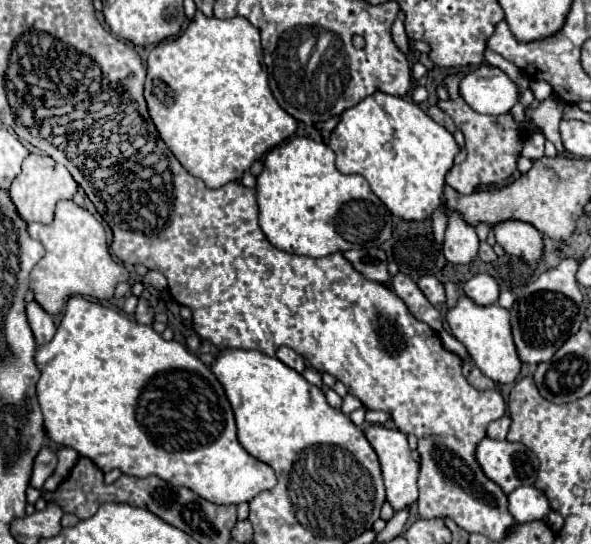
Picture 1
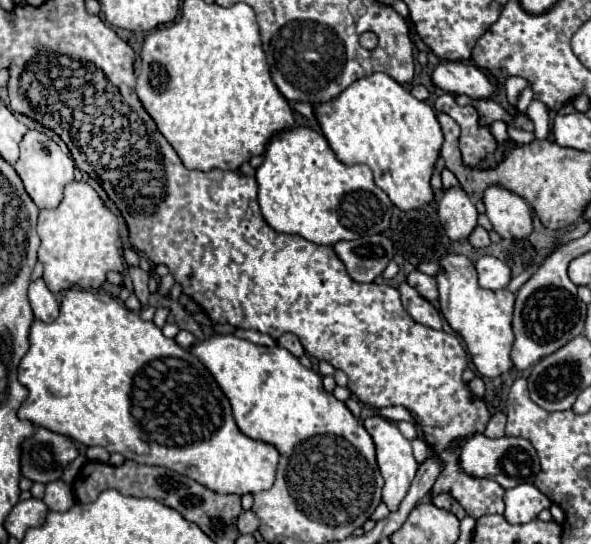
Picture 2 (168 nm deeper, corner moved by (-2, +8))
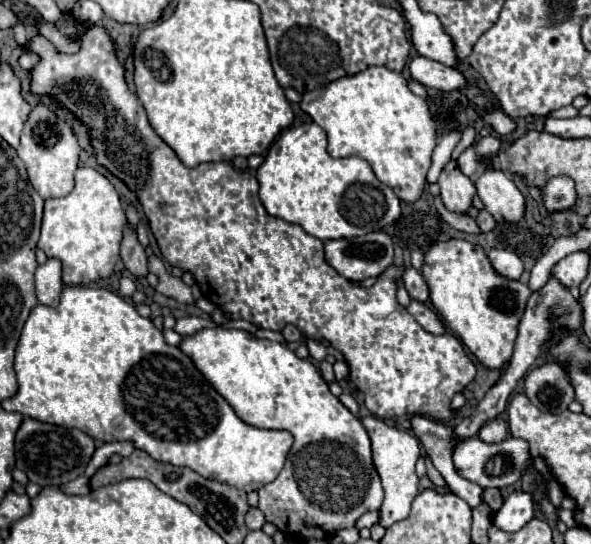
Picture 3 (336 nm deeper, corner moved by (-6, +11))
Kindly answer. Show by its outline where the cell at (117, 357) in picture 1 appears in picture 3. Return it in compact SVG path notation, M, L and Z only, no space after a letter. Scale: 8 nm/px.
M66 286L60 294L60 304L56 308L52 306L44 306L44 304L36 304L34 310L30 312L18 346L16 346L16 356L14 356L14 370L18 376L18 390L12 398L2 400L2 408L10 410L10 412L20 412L22 416L34 418L34 420L42 420L48 424L58 424L64 428L82 428L82 432L86 432L88 436L94 436L94 440L100 442L114 442L114 440L132 440L136 444L136 448L148 452L154 460L158 462L168 462L168 464L176 464L176 466L186 466L192 468L194 472L198 472L200 476L208 478L208 480L218 480L218 482L226 482L234 488L240 488L244 492L252 492L252 490L260 490L262 486L266 486L268 482L272 482L280 470L284 468L286 456L292 448L294 436L286 430L266 430L266 428L256 428L250 426L246 422L242 422L232 406L206 382L206 378L198 372L198 368L192 364L192 360L178 348L178 346L168 346L164 342L162 332L152 324L150 318L142 318L134 304L124 300L120 294L114 294L106 288L90 288L90 286Z

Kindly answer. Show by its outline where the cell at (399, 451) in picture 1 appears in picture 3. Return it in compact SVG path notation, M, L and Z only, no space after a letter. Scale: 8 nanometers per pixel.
M376 416L362 418L362 424L370 436L374 468L376 468L376 472L382 480L382 488L384 488L384 504L380 508L378 524L388 528L394 522L404 520L410 514L410 504L418 494L418 476L414 472L414 464L420 456L420 448L418 448L418 440L414 434L404 432L404 430L396 430Z

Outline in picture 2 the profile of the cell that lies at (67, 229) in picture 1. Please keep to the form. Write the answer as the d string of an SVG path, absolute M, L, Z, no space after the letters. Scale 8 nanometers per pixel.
M68 183L64 189L62 203L48 211L42 209L38 217L38 235L42 239L42 245L38 249L38 261L44 265L44 283L46 287L56 295L60 291L66 291L70 287L80 289L98 289L106 281L108 271L124 271L124 259L118 249L118 219L116 215L104 207L98 193L88 183Z

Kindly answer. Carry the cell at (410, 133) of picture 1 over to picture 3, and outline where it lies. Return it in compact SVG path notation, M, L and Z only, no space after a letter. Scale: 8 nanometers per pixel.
M370 66L354 76L342 76L324 88L304 92L300 108L326 130L328 154L332 158L360 156L400 200L414 202L420 198L438 132L434 132L426 100L408 90L402 74L384 66Z

